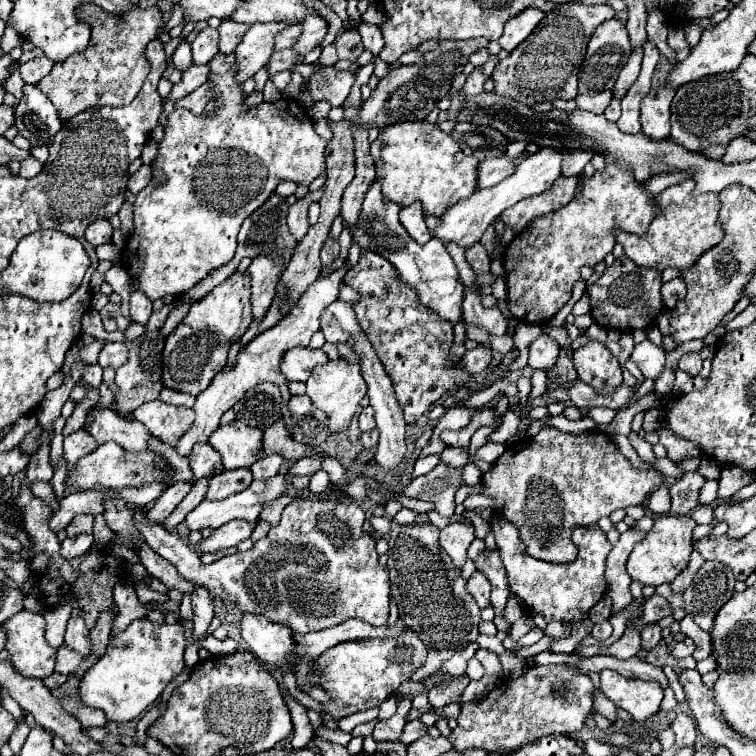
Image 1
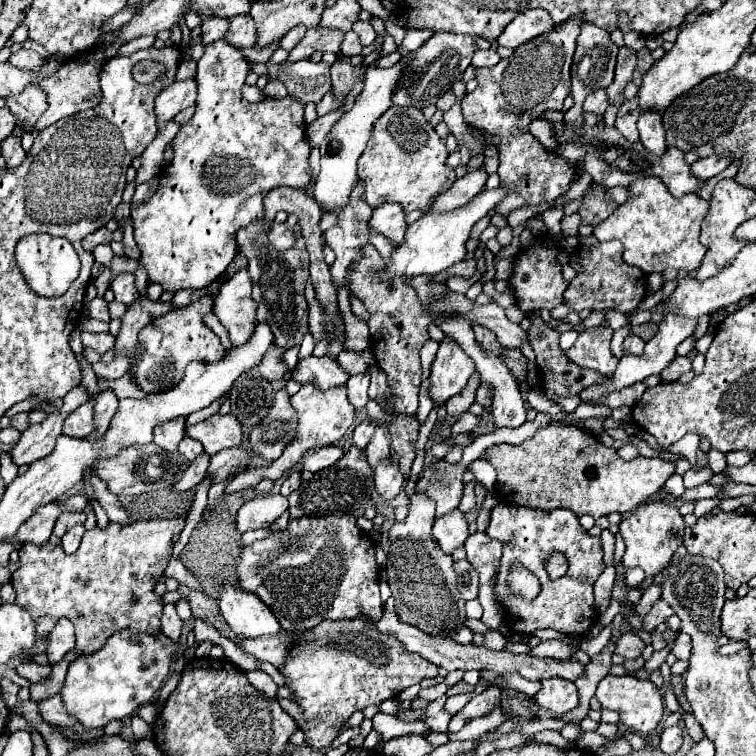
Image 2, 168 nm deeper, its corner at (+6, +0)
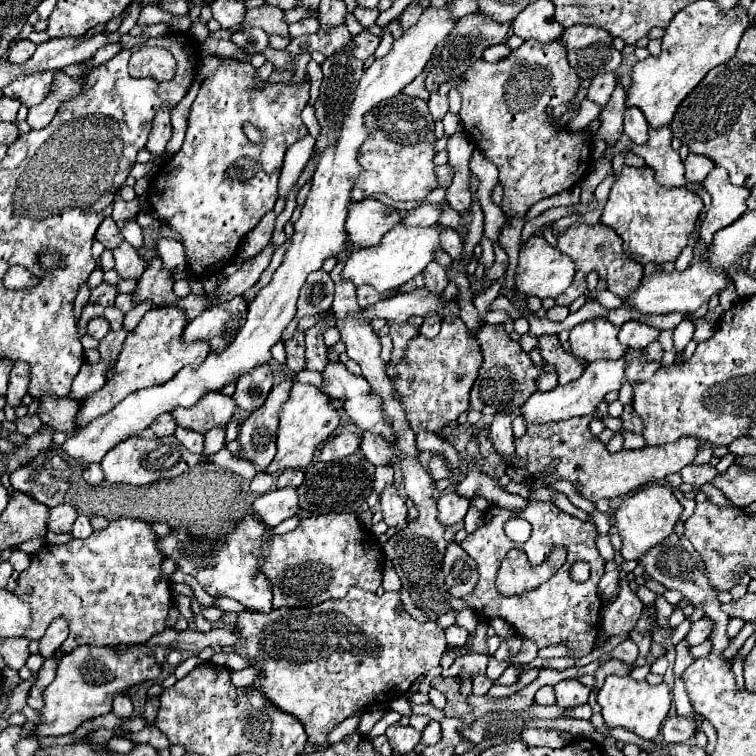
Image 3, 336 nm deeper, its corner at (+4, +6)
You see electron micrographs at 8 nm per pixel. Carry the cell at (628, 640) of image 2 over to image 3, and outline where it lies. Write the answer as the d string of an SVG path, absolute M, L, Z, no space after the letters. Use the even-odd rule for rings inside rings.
M625 639L623 643L619 643L611 653L611 659L617 659L617 661L623 661L623 663L635 663L637 659L637 645L633 643L633 639Z

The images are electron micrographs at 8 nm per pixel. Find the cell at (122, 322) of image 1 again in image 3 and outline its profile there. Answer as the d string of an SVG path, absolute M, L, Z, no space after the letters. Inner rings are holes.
M99 283L95 289L91 289L91 303L99 303L101 307L111 307L117 297L117 287L109 283Z

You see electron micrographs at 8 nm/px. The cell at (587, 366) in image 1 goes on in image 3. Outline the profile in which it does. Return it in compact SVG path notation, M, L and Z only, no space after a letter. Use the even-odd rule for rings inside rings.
M591 319L573 327L569 335L569 343L573 347L573 355L591 361L599 359L619 359L627 351L623 343L617 339L617 325L607 319Z

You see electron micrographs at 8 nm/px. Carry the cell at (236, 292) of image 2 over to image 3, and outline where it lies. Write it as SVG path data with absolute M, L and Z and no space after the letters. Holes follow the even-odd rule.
M235 297L231 301L219 303L209 307L197 319L189 321L187 329L183 331L183 339L191 341L207 341L213 353L221 353L231 345L235 333L243 327L247 317L247 301L243 297Z

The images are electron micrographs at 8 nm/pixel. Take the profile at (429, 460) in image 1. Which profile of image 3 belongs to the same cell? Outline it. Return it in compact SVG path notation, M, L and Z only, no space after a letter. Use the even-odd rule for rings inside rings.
M495 281L490 288L484 293L476 295L473 299L473 304L478 311L481 323L484 324L484 317L490 311L490 304L498 297L501 285Z

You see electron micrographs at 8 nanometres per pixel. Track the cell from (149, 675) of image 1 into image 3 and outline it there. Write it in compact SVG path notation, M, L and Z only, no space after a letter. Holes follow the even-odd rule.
M83 645L67 653L57 667L53 683L43 691L43 709L39 709L41 721L35 725L37 737L59 737L73 733L83 721L107 715L111 711L113 693L125 691L135 683L157 679L161 667L155 663L153 655L143 653L141 649L131 649L127 653L117 653L111 647L91 647Z

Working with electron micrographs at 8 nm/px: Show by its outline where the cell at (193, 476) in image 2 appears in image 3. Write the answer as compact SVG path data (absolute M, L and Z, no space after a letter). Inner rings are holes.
M209 429L209 433L205 433L205 455L213 455L219 449L225 447L225 429Z

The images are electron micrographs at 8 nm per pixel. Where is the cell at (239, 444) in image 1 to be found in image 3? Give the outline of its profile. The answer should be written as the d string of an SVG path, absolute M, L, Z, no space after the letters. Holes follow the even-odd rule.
M207 393L207 397L203 397L203 401L197 401L193 407L173 409L171 415L175 417L179 427L207 433L215 425L225 427L235 409L237 409L237 405L231 397L227 397L223 393Z

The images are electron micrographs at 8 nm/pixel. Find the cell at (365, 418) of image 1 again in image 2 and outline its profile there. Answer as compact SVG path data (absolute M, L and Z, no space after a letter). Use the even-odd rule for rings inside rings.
M363 421L363 423L359 423L359 425L355 427L355 431L353 431L353 443L355 443L359 449L365 449L365 447L367 447L367 443L369 443L373 431L375 431L375 425L377 425L375 421Z

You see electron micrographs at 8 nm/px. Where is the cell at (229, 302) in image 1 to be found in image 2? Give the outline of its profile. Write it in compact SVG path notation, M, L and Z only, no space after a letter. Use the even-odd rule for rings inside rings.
M203 295L199 301L193 301L183 309L173 309L141 331L139 341L143 343L145 351L133 371L133 381L137 387L141 387L145 393L169 391L169 387L175 387L183 379L185 367L191 361L217 363L217 359L221 359L225 349L221 347L219 337L203 323L207 313L213 313L213 295Z

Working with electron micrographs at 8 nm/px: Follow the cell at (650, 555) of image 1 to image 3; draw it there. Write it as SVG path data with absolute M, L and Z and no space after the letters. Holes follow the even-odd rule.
M659 483L645 485L643 489L637 489L635 493L621 497L615 511L613 511L613 517L615 517L613 525L617 527L621 541L623 541L623 545L621 545L623 559L635 559L637 561L645 551L659 545L663 539L667 539L673 533L675 523L679 521L681 511L683 511L683 507L675 499L671 487L659 485Z

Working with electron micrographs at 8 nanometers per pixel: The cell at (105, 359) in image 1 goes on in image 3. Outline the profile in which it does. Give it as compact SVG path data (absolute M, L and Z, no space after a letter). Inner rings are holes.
M95 317L95 319L91 319L91 321L87 323L87 333L89 333L91 337L95 337L97 341L103 339L103 337L107 335L107 331L109 331L109 323L107 323L105 317Z

